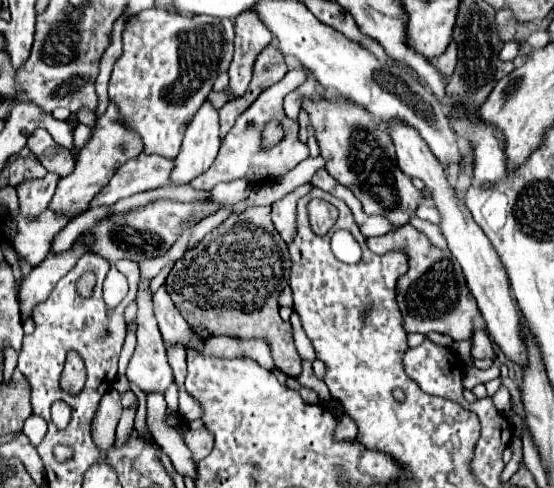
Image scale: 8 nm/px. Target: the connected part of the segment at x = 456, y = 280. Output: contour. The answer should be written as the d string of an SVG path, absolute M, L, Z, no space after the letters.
M405 224L381 238L391 238L391 246L407 252L409 258L409 270L397 280L397 304L403 316L405 332L439 332L451 336L453 340L469 340L473 334L473 318L479 314L479 308L465 284L457 260L453 260L447 250L435 248L427 236L411 224Z

